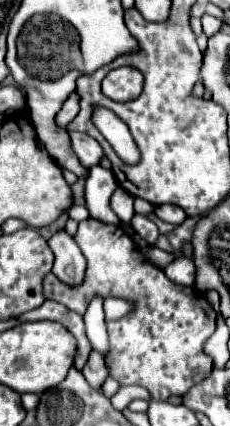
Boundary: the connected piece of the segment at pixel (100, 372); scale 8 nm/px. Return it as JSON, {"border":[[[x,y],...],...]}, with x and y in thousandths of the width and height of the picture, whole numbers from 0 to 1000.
{"border":[[[400,822],[400,831],[383,836],[383,850],[374,850],[357,878],[365,878],[365,887],[383,892],[383,901],[391,901],[400,911],[417,911],[417,915],[426,915],[435,901],[470,887],[470,864],[461,864],[461,854],[452,854],[452,836],[443,836],[426,822]]]}

